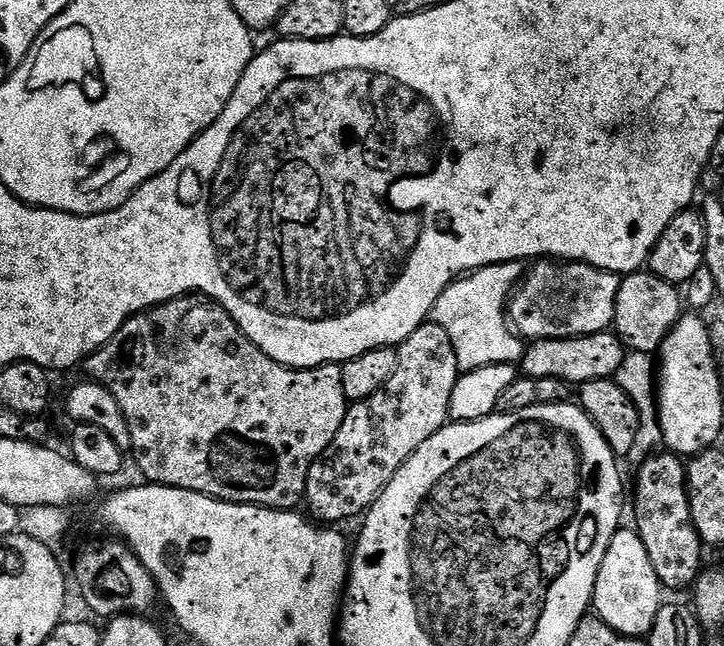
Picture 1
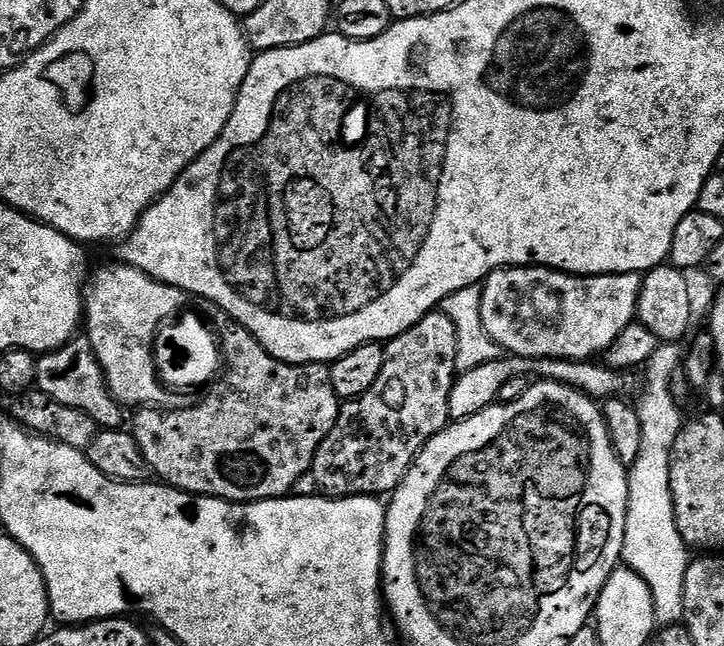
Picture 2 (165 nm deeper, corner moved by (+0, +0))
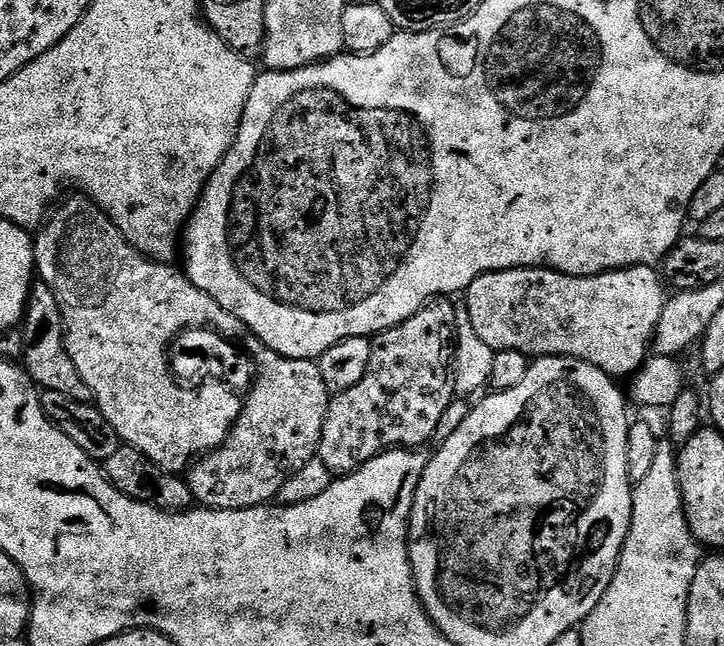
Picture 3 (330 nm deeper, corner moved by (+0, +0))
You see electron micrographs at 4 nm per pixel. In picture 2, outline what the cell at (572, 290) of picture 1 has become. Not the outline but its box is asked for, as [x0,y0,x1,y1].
[482,266,641,360]

